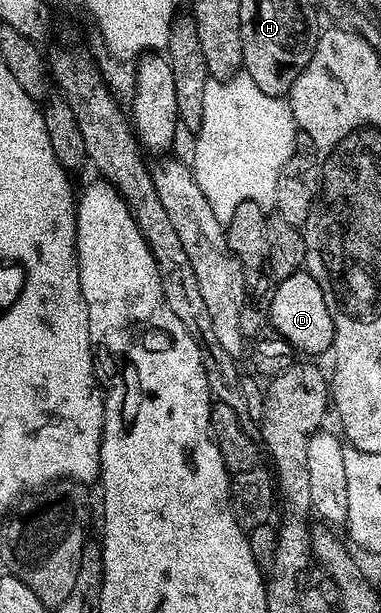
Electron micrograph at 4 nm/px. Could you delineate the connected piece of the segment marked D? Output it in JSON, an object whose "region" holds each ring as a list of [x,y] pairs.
{"region":[[[304,271],[287,275],[287,279],[277,281],[269,299],[268,324],[298,354],[328,354],[333,348],[335,339],[335,323],[331,319],[331,311],[327,311],[327,299],[323,299],[323,287],[315,283],[315,279]]]}

